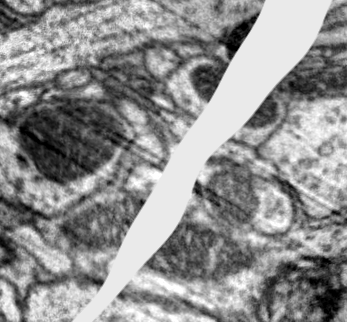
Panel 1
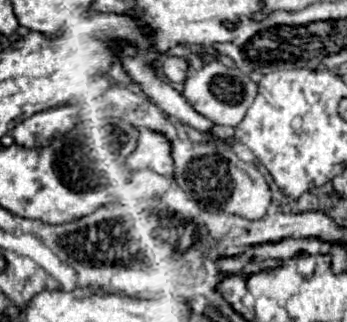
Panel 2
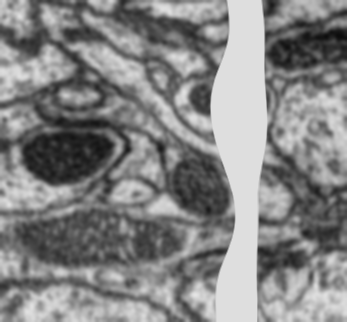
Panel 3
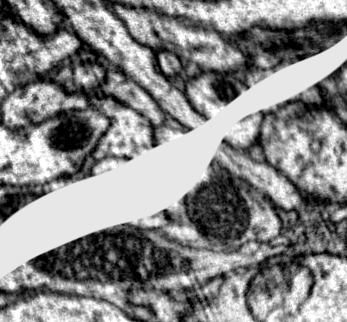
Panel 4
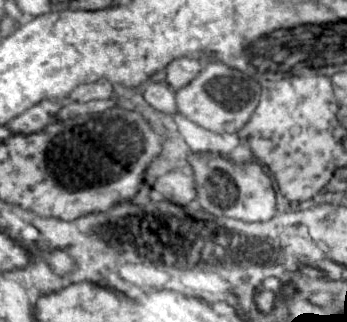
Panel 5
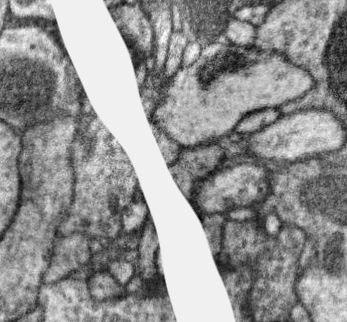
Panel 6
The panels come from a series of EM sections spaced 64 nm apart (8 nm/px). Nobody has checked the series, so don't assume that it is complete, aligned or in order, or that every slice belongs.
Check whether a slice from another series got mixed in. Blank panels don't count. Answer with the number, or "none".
6

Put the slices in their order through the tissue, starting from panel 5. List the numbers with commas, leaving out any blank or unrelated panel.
5, 1, 2, 3, 4

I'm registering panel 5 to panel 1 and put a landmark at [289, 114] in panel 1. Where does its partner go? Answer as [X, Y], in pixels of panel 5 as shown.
[263, 97]

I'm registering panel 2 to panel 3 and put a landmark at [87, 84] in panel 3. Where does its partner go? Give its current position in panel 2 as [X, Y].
[102, 77]

